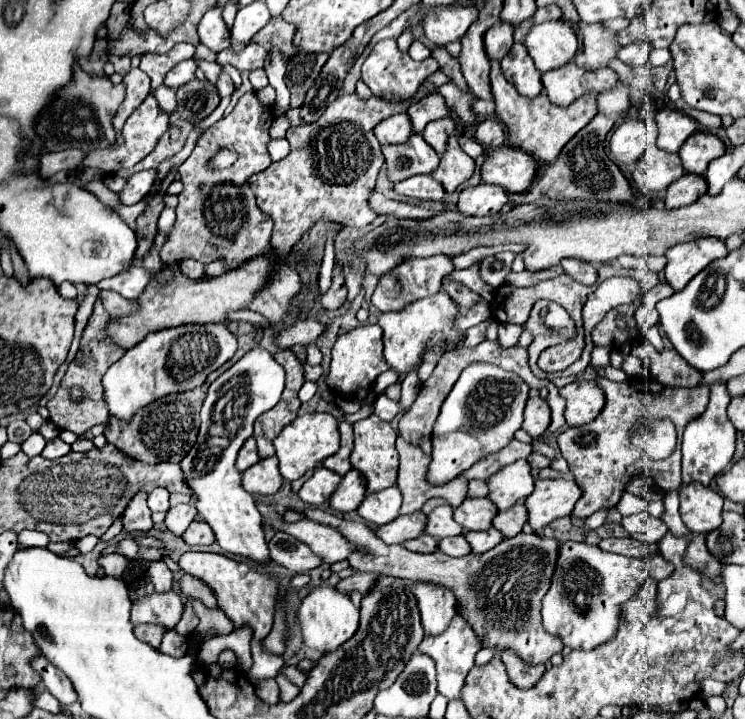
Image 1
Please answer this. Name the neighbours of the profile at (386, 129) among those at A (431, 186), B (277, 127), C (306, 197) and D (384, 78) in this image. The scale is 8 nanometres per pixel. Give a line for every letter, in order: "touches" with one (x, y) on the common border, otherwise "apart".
A: apart
B: apart
C: touches (382, 121)
D: apart

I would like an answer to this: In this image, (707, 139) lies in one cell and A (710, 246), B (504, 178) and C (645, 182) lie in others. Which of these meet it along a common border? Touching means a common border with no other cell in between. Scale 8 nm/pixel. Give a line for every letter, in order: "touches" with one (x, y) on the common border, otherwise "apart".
A: apart
B: apart
C: touches (681, 162)

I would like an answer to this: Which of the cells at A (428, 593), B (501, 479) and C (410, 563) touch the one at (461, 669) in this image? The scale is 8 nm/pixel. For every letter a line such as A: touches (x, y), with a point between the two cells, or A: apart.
A: touches (442, 631)
B: apart
C: touches (471, 628)

